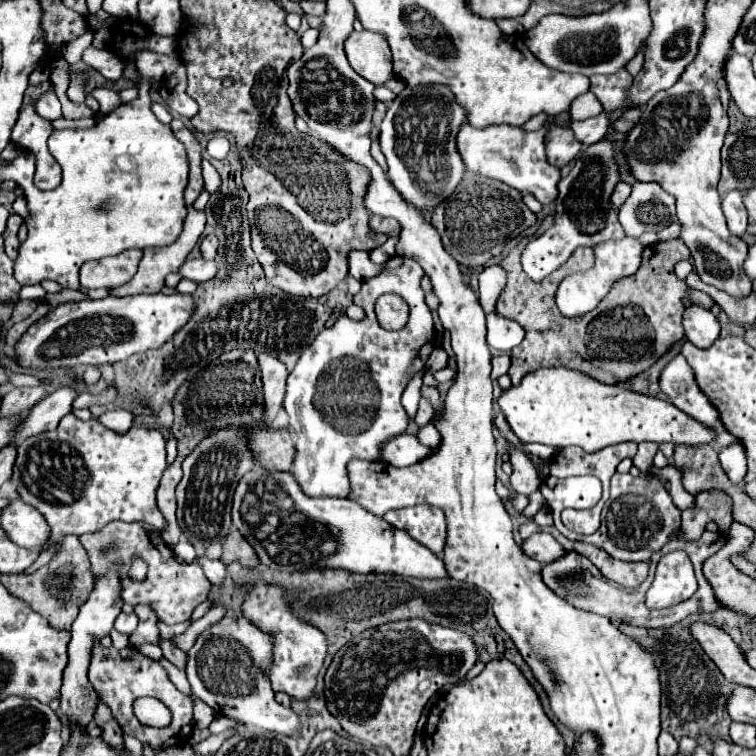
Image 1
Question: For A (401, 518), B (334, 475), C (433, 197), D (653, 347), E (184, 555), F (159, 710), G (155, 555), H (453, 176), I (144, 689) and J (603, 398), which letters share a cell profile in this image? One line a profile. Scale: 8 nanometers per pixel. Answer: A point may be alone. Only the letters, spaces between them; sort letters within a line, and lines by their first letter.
A
B
C H
D
E
F
G
I
J

